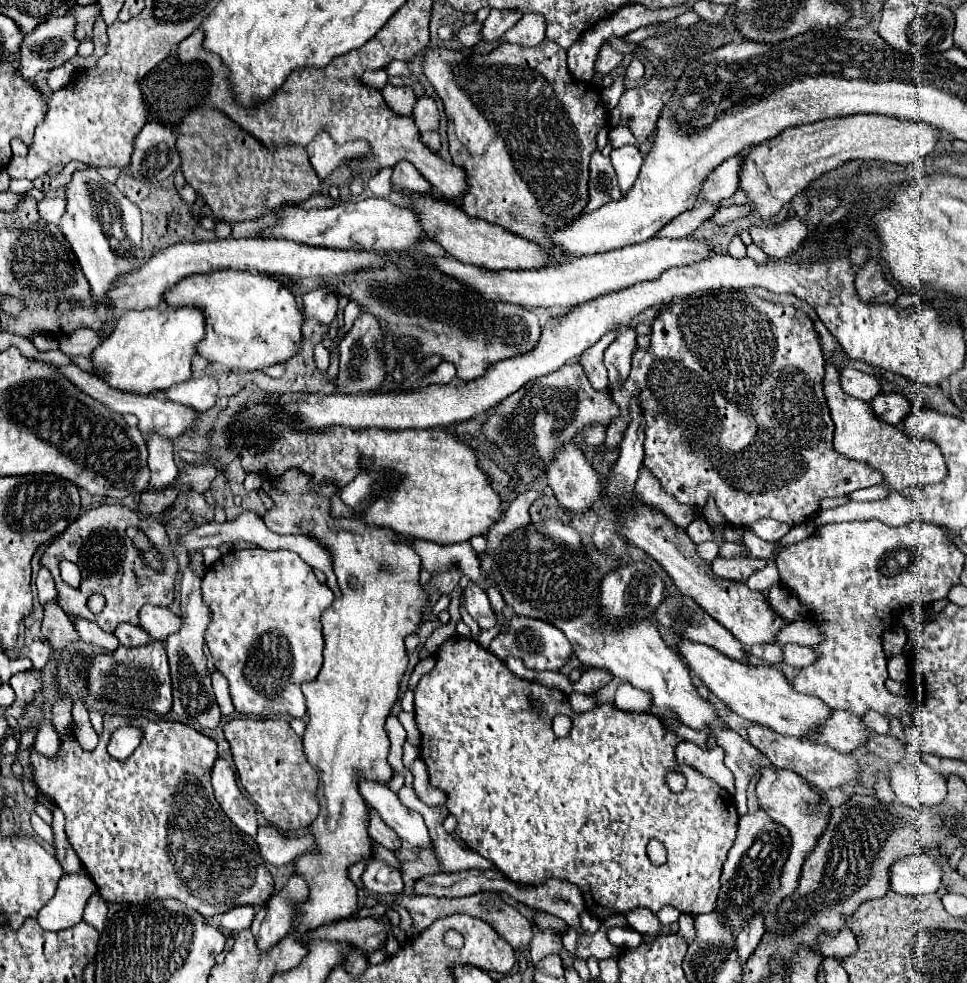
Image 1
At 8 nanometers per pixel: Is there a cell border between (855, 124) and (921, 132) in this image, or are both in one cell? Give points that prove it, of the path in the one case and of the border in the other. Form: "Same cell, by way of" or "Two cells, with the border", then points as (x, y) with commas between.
Same cell, by way of (856, 123)

